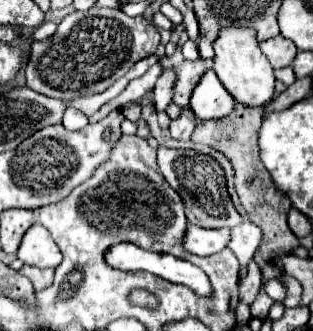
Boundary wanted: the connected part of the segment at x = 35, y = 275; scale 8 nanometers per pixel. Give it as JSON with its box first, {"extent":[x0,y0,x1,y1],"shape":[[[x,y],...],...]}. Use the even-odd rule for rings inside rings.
{"extent":[20,266,54,292],"shape":[[[24,266],[20,270],[26,278],[30,278],[30,282],[34,284],[34,290],[40,292],[44,288],[48,288],[54,280],[54,270],[52,268],[36,268],[36,266]]]}

